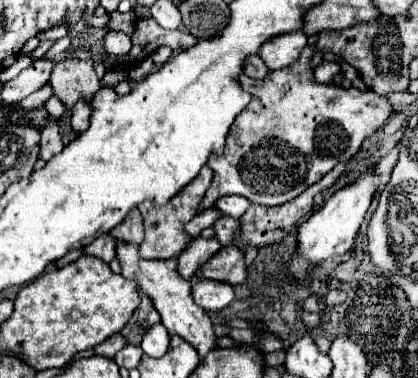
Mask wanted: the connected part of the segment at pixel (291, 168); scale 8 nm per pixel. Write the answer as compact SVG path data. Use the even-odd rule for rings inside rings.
M307 46L301 52L301 58L295 60L291 66L269 72L267 78L261 80L247 78L245 74L239 76L241 88L251 94L251 102L245 106L245 110L237 114L227 136L223 154L213 154L207 162L215 176L199 206L199 212L215 206L215 200L227 194L245 196L249 202L263 206L279 206L297 198L309 186L319 182L327 172L331 172L339 162L347 162L351 156L355 156L361 148L361 142L369 138L377 128L381 128L385 120L395 112L385 96L379 96L371 90L363 92L353 87L345 89L313 82L313 70L309 68L313 52L315 48Z

